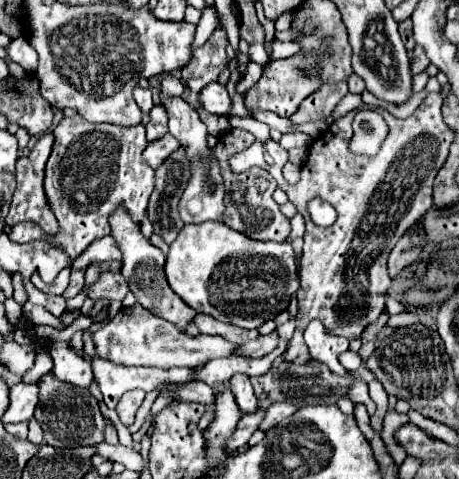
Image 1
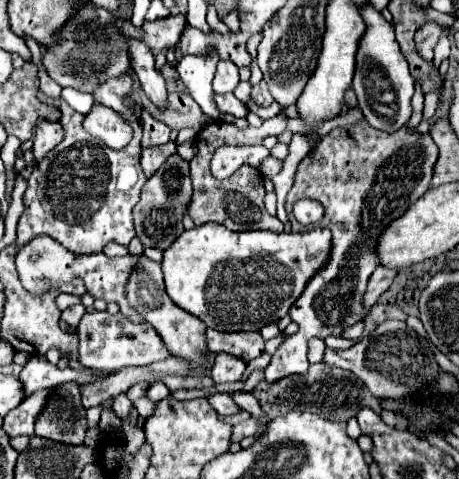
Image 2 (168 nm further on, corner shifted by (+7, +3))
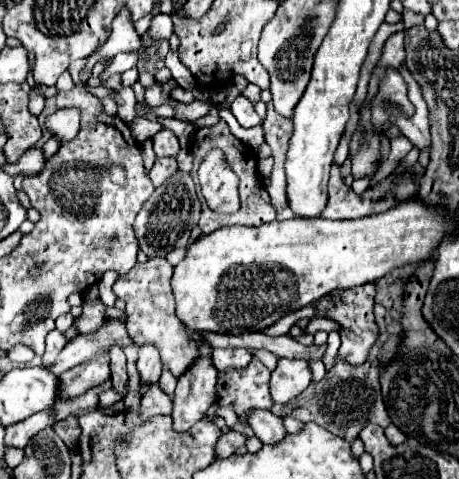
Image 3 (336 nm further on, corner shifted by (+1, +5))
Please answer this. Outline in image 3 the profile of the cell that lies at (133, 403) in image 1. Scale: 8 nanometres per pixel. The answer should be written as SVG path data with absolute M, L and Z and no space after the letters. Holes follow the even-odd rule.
M152 344L140 346L136 368L140 372L142 382L146 382L146 384L156 384L158 382L160 372L162 372L162 362L158 360L158 350Z

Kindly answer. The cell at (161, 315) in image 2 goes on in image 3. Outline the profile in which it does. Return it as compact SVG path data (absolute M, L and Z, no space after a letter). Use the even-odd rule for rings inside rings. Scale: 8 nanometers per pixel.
M192 332L190 338L200 344L202 356L186 374L178 378L176 396L172 402L172 420L176 432L186 432L198 420L202 420L206 410L214 404L216 394L216 368L212 366L210 346L202 340L200 332Z

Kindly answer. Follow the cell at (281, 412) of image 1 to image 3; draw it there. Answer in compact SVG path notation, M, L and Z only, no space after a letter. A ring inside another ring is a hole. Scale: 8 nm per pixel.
M230 430L230 432L222 434L218 438L218 444L216 444L216 452L218 452L216 458L228 458L228 456L232 456L240 446L244 446L244 442L246 442L246 436L242 436L238 432Z

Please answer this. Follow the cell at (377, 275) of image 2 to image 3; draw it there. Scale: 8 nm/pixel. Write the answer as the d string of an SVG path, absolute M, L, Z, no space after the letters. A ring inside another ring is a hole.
M364 284L364 286L356 286L356 288L350 288L350 290L344 290L338 296L332 296L334 306L324 316L324 318L334 320L336 324L342 326L342 330L340 330L342 344L340 344L338 356L342 360L346 360L348 364L354 364L354 366L366 362L366 358L368 358L376 338L378 338L378 326L376 326L374 312L372 312L372 308L374 308L374 294L376 294L374 284Z

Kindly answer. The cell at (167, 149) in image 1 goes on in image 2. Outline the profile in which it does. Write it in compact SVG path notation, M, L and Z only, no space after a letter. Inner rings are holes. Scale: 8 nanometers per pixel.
M170 140L168 144L164 144L164 146L142 148L142 158L140 158L140 162L142 162L144 174L150 178L150 176L166 162L166 158L168 158L172 152L176 152L176 144L174 144L172 140Z

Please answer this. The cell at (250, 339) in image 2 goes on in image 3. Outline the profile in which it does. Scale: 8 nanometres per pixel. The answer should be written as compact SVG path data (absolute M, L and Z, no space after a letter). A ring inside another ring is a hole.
M254 350L252 352L256 358L260 358L260 362L272 372L274 368L276 368L276 364L278 364L278 356L274 356L272 352L266 352L266 350Z

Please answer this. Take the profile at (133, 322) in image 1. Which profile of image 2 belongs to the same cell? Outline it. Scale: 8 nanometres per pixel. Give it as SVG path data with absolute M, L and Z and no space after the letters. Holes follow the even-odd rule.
M88 312L82 316L78 324L78 336L80 336L80 362L88 368L96 370L120 370L124 366L144 366L158 360L170 358L170 350L164 346L164 340L148 322L132 322L130 318L124 318L120 312Z

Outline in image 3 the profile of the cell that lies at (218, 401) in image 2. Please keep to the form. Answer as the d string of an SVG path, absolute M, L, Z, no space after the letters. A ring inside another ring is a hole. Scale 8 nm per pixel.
M254 410L250 414L248 422L252 424L250 428L260 438L262 444L278 444L288 434L282 424L282 418L278 418L276 414L272 414L268 410Z

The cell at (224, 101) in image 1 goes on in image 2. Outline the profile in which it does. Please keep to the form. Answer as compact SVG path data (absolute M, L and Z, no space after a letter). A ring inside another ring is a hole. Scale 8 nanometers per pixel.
M214 94L214 102L222 114L232 114L236 118L244 118L248 114L246 104L240 102L234 94Z

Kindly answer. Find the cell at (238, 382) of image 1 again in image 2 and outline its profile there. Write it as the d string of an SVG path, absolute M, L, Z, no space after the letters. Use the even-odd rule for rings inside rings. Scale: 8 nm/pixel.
M220 354L216 356L216 364L212 368L212 378L214 382L238 382L242 378L246 370L244 360L240 358L232 358L228 354Z

